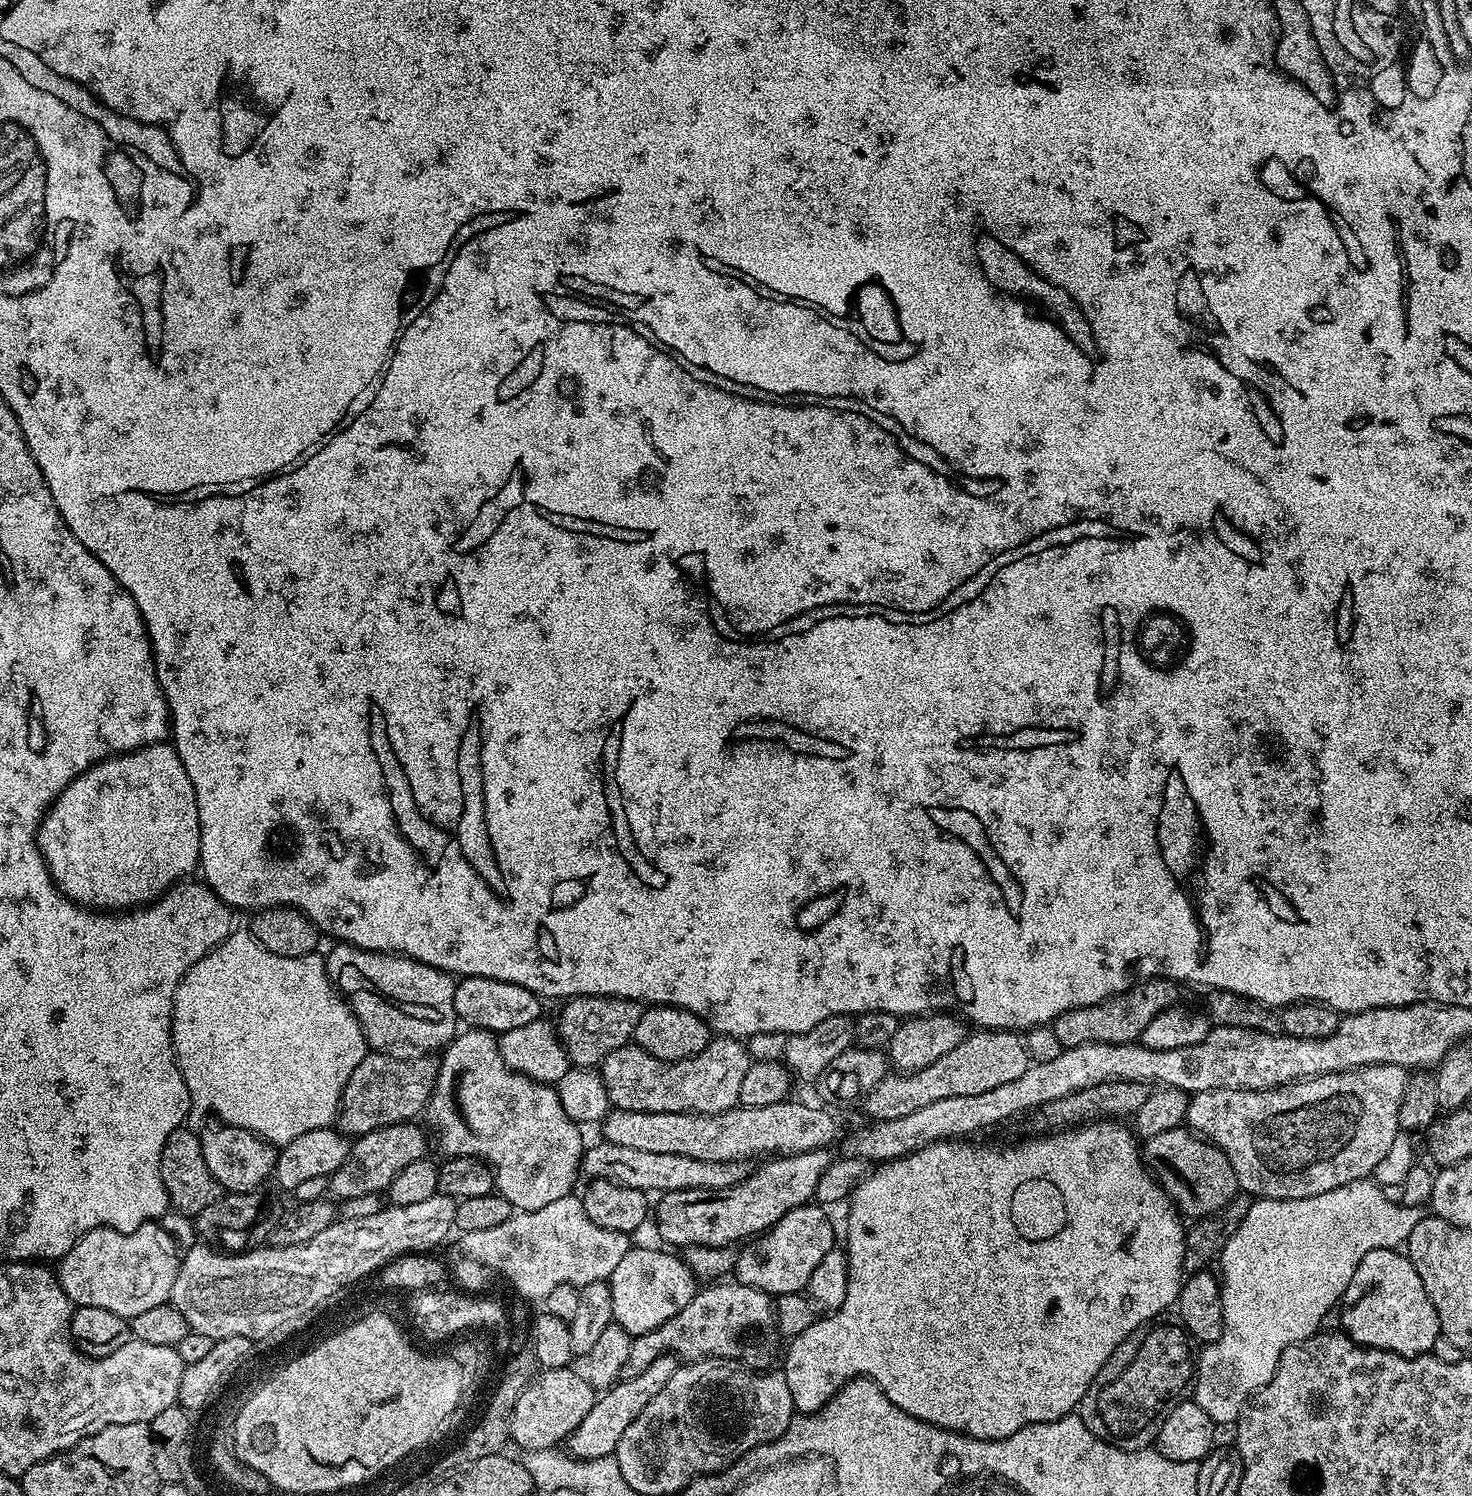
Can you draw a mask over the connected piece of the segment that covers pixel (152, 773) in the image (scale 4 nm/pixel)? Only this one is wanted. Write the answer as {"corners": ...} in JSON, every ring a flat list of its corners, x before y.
{"corners":[[171,743,148,744,144,748,135,748,132,752,121,752,91,764,82,774,73,778,56,796,40,827,36,830,36,845,44,855,44,863,48,865,48,872,52,876,57,888,74,903,89,910,131,910,147,906,154,900,159,900,169,888,181,883,191,872,197,871,200,863,200,823,198,822,198,802,194,794,194,786,190,782,190,774,186,774,186,766,182,766,182,758,178,758]]}

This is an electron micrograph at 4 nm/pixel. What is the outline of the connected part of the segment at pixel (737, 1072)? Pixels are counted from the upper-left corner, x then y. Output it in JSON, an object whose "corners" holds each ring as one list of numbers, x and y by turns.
{"corners":[[717,1035,698,1055,672,1064,654,1058,633,1042,610,1053,598,1071,613,1109,718,1114,740,1104,742,1081,752,1062,743,1039]]}

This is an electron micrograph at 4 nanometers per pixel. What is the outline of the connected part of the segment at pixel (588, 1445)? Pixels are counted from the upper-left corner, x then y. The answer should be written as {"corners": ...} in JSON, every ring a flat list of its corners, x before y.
{"corners":[[675,1355,659,1356,654,1358,654,1362,650,1362,650,1366,646,1366,646,1370,642,1370,642,1374,624,1376,619,1382,613,1384,597,1398,590,1414,586,1414,586,1418,582,1418,582,1422,578,1422,578,1426,568,1435,567,1451,578,1460,613,1455,626,1426,630,1426,630,1422,634,1422,634,1418,638,1418,638,1414,642,1414,646,1405,666,1387,666,1382,674,1378,677,1367,678,1360]]}

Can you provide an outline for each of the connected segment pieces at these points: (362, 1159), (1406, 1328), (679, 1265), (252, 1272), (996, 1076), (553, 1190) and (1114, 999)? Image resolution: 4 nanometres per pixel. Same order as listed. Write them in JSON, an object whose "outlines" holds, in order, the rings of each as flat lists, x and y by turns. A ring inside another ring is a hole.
{"outlines":[[[409,1122,388,1125,385,1128,375,1129,364,1136,357,1136,351,1141,349,1154,342,1166,328,1176,328,1192,333,1201,362,1198,362,1194,383,1193,410,1163,429,1155,430,1136,423,1132,419,1123]],[[1394,1248,1370,1250,1350,1286,1346,1286,1343,1296,1338,1301,1340,1324,1345,1336,1364,1348,1377,1348,1403,1356,1422,1356,1431,1353,1441,1339,1438,1310,1430,1302,1430,1294,1418,1278,1411,1260,1403,1251]],[[629,1247,626,1258,622,1258,622,1262,618,1262,618,1266,614,1266,614,1274,607,1281,612,1295,613,1321,633,1338,662,1326,662,1322,670,1322,670,1318,674,1318,674,1314,678,1314,678,1310,686,1310,686,1306,690,1306,690,1302,698,1291,698,1278,690,1270,687,1259,675,1251,660,1248]],[[439,1194,414,1205,392,1204,381,1207,380,1212,370,1214,370,1218,337,1219,322,1233,301,1245,281,1248,265,1246,266,1248,256,1248,253,1252,240,1252,237,1256,231,1256,228,1252,215,1252,204,1245,207,1243,196,1242,183,1253,180,1269,174,1278,170,1302,178,1314,186,1318,191,1331,206,1334,206,1338,214,1342,222,1338,234,1338,237,1334,254,1337,270,1332,279,1333,283,1324,295,1321,302,1310,310,1309,317,1301,324,1300,345,1280,352,1280,361,1273,371,1277,370,1268,379,1272,385,1264,405,1253,416,1253,424,1245,435,1249,437,1244,447,1238,448,1231,453,1231,456,1206,457,1201,453,1197]],[[980,1030,975,1033,977,1036,969,1035,962,1042,958,1042,958,1046,954,1046,954,1050,950,1050,950,1054,942,1054,942,1058,938,1058,936,1062,930,1062,930,1066,926,1066,917,1072,905,1072,903,1074,889,1074,882,1078,882,1082,878,1082,878,1086,874,1086,874,1090,869,1092,866,1099,863,1101,864,1108,872,1115,873,1121,878,1120,893,1120,894,1118,902,1118,902,1114,911,1114,913,1110,919,1110,921,1106,930,1106,930,1102,938,1102,941,1098,958,1098,958,1094,982,1094,985,1090,994,1090,994,1086,1002,1086,1006,1082,1014,1082,1014,1078,1019,1078,1020,1075,1026,1074,1030,1057,1028,1048,1024,1045,1024,1036,1016,1030]],[[474,1027,464,1031,446,1045,442,1052,444,1057,438,1060,436,1085,426,1109,435,1147,437,1144,445,1157,472,1156,483,1160,492,1170,495,1191,505,1196,516,1212,542,1210,542,1206,558,1202,558,1198,575,1189,572,1187,576,1184,576,1175,581,1175,586,1151,581,1125,562,1110,560,1095,553,1085,540,1084,506,1066,500,1053,500,1041,493,1033]],[[1156,976,1145,980,1148,981,1140,985,1137,983,1131,990,1109,996,1100,1004,1089,1008,1075,1008,1053,1020,1050,1026,1058,1038,1061,1049,1083,1044,1131,1044,1139,1041,1140,1035,1152,1022,1152,1018,1163,1010,1173,1009,1179,1003,1177,1001,1181,988,1167,977]]]}

